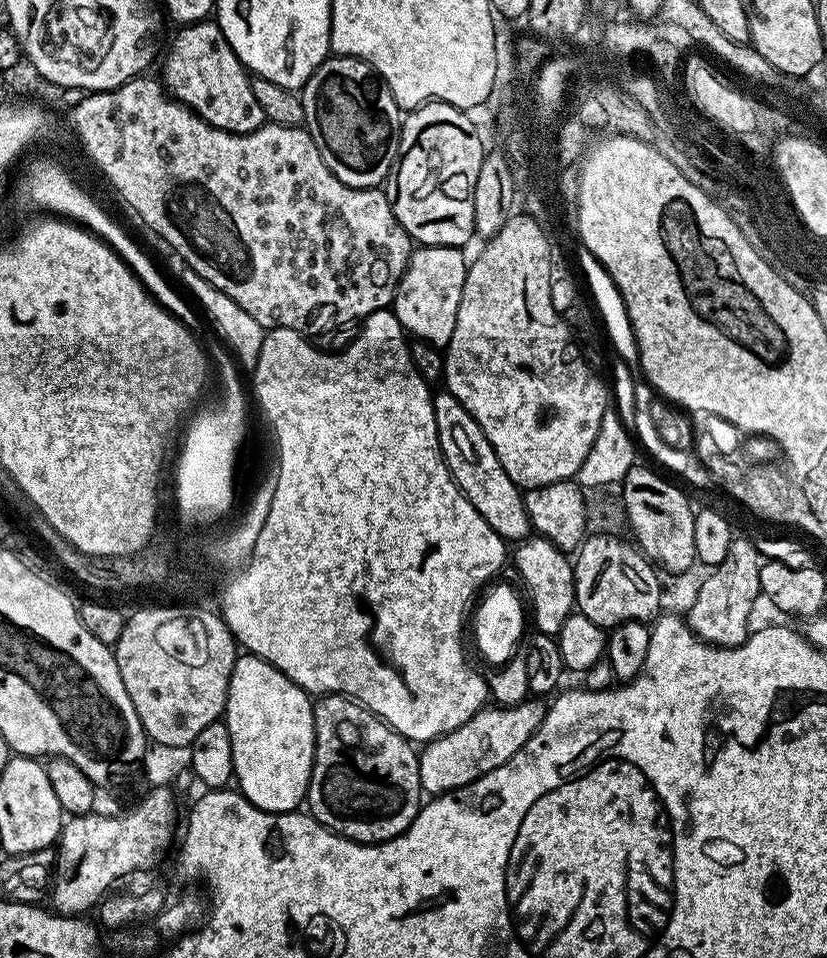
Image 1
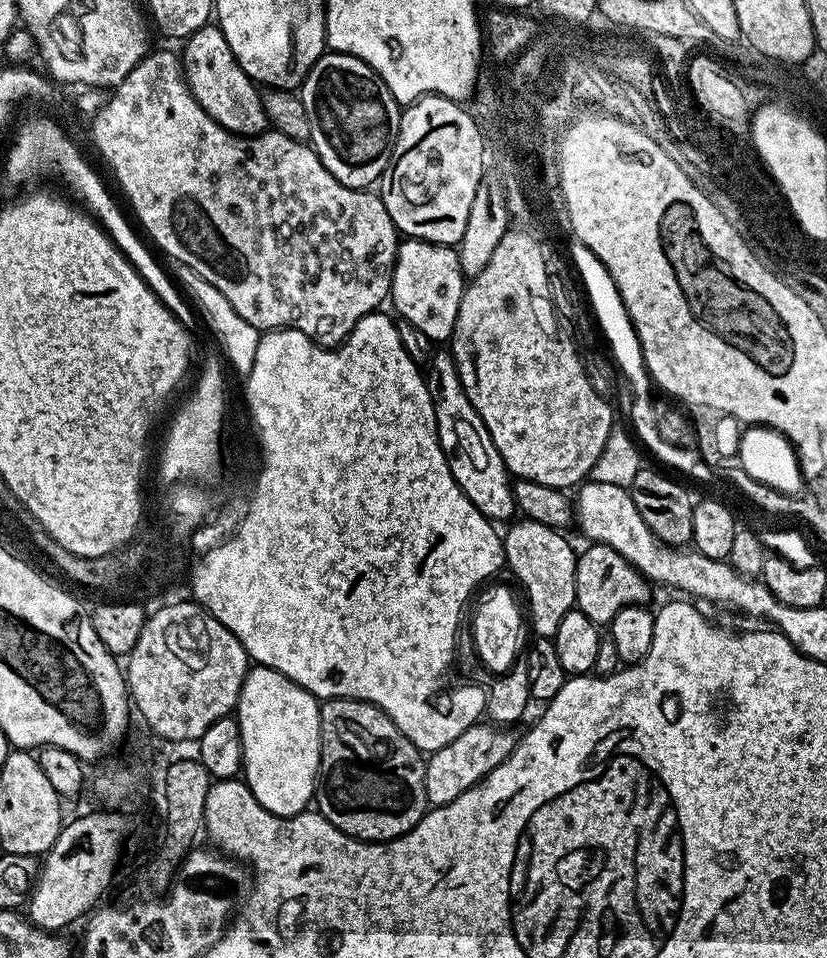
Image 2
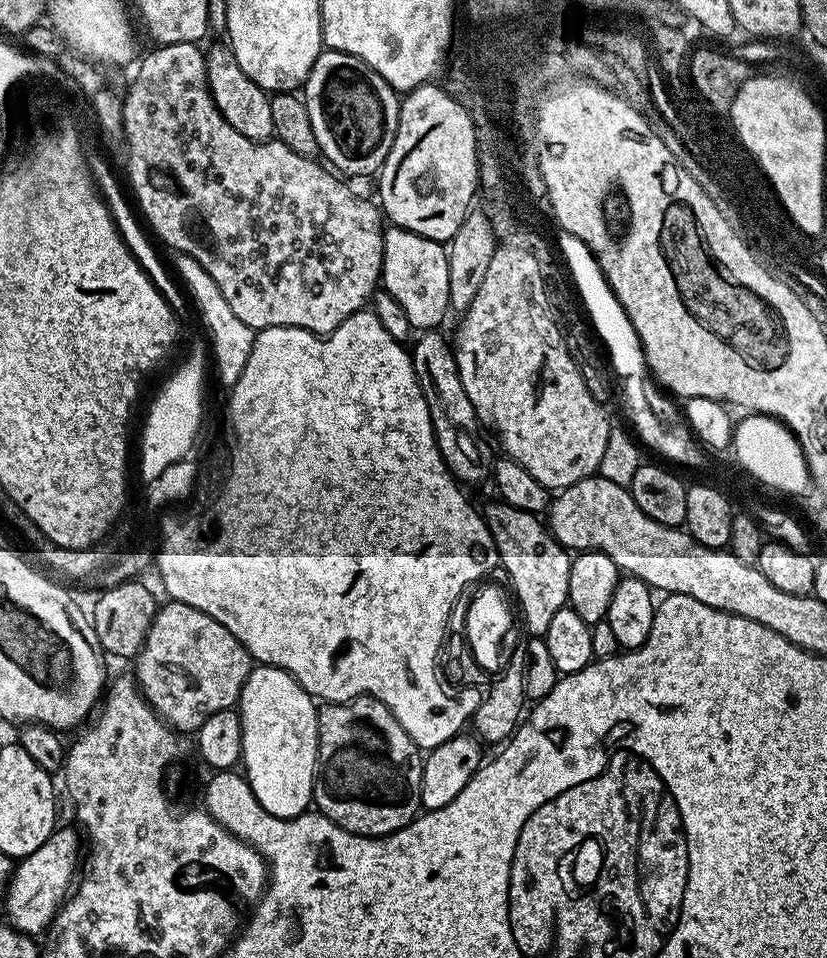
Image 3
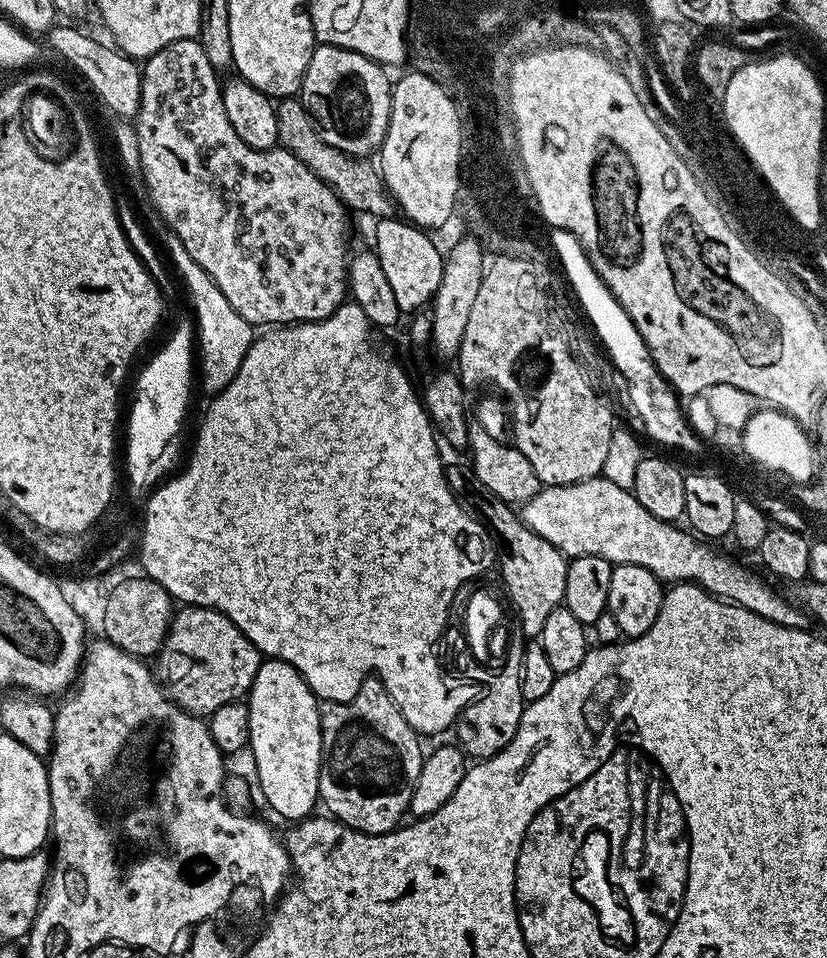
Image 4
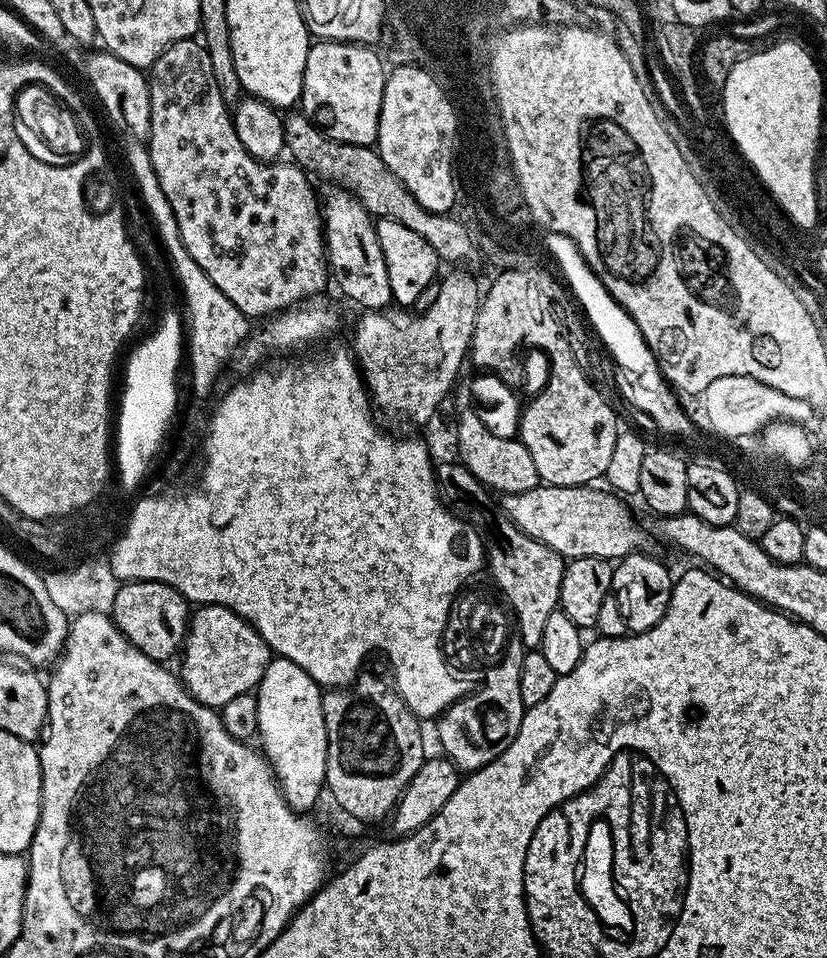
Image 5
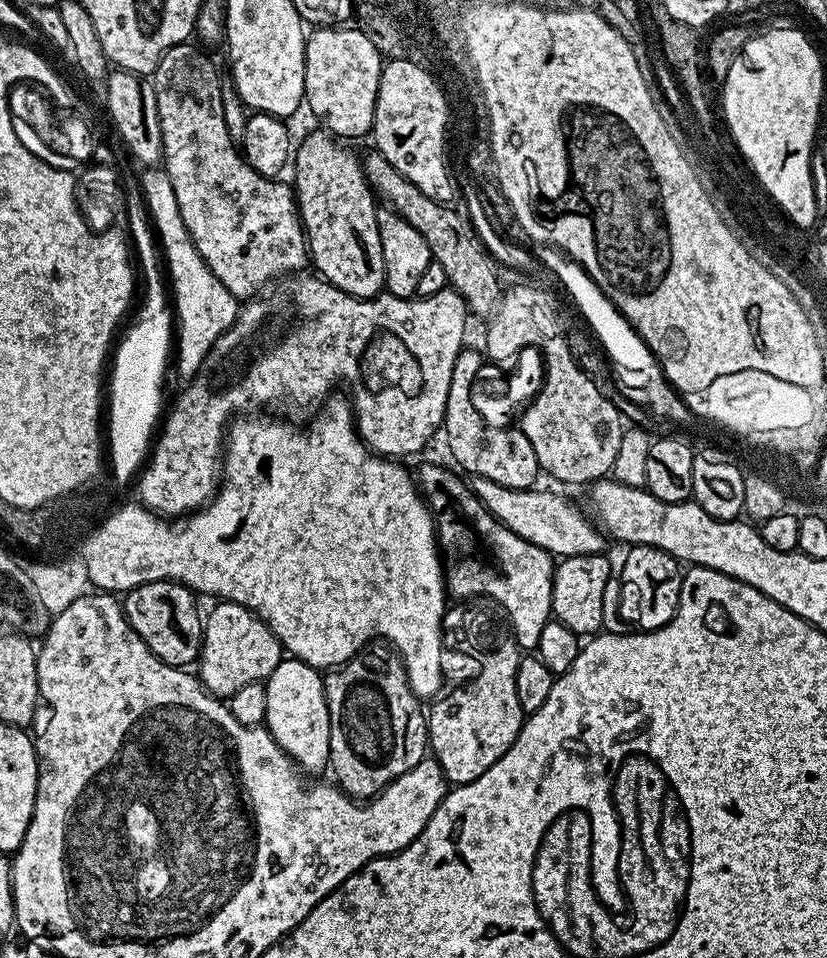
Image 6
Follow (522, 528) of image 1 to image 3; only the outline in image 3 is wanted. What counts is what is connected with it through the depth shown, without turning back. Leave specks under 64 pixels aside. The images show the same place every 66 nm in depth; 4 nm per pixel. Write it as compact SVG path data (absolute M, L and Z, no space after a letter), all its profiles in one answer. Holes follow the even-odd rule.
M424 330L417 335L420 337L415 337L416 345L412 344L410 348L414 374L418 378L418 386L422 386L422 394L430 410L430 422L449 472L465 485L476 484L479 480L489 479L488 448L480 437L482 425L476 419L474 406L470 398L466 398L466 386L462 386L462 378L458 374L453 345L442 333L440 330Z

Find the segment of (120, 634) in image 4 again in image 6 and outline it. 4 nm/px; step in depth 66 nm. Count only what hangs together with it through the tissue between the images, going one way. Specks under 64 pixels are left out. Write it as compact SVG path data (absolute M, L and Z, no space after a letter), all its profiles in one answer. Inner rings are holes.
M159 580L131 588L123 597L122 607L134 634L138 634L138 638L150 646L162 663L169 664L171 668L187 669L197 663L204 641L205 617L202 612L200 616L196 600L197 593L184 584L177 584L174 580Z

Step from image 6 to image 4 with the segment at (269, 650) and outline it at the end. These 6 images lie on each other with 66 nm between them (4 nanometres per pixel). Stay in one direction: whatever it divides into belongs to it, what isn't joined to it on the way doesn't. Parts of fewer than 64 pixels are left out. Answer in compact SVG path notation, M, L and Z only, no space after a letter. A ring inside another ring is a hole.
M184 606L172 617L168 637L154 660L154 676L181 710L207 718L218 706L239 701L247 693L261 663L260 651L230 618L213 608Z

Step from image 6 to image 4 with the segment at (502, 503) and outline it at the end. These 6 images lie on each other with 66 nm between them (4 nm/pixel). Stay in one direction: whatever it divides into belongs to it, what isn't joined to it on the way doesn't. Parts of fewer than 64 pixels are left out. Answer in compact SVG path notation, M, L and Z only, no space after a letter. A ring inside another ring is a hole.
M602 474L577 484L550 484L541 487L540 492L534 494L530 502L522 505L518 515L526 526L530 526L530 530L534 530L534 534L546 538L546 542L550 542L550 546L554 546L565 558L597 556L606 558L613 566L618 564L646 566L646 570L650 570L650 574L654 574L661 582L699 584L711 596L742 606L770 622L778 622L778 626L803 630L809 627L809 613L799 603L791 604L782 593L775 592L767 584L769 581L763 575L755 576L750 569L743 568L738 561L731 560L730 557L723 556L712 548L707 548L704 545L707 543L693 535L691 531L683 527L676 528L680 526L662 518L654 518L654 514L650 514L650 510L646 510L646 506L638 502L635 492L622 486L614 486L614 482L610 482Z

